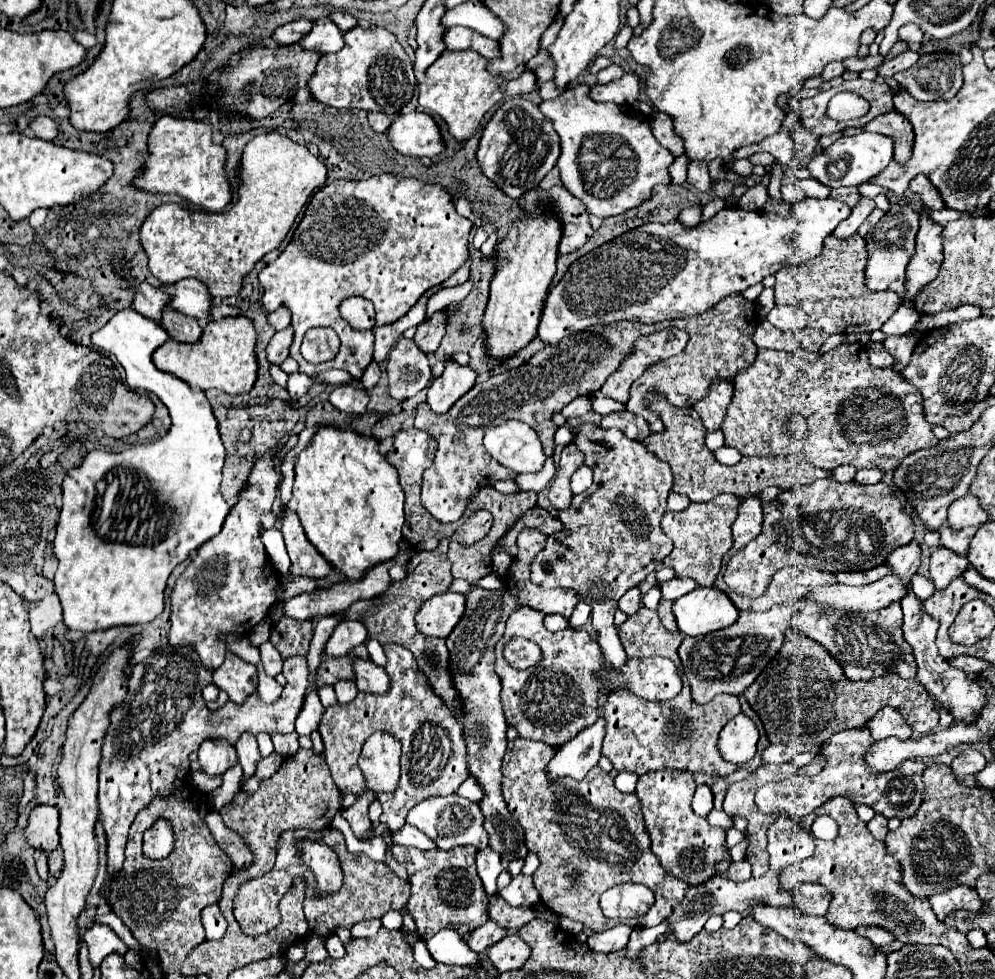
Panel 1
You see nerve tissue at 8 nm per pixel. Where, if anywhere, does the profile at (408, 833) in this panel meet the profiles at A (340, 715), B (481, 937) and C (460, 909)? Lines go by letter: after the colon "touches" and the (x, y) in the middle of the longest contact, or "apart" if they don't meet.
A: touches (397, 829)
B: apart
C: touches (413, 846)

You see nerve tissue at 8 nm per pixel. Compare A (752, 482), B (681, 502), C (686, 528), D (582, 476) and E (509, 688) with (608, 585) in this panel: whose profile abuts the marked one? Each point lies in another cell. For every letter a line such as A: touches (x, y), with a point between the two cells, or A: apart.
A: touches (665, 461)
B: touches (666, 499)
C: touches (666, 536)
D: touches (592, 479)
E: touches (601, 662)

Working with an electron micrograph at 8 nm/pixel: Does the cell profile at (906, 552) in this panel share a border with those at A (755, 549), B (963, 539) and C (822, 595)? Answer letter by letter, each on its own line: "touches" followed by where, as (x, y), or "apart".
A: touches (895, 548)
B: apart
C: touches (899, 579)

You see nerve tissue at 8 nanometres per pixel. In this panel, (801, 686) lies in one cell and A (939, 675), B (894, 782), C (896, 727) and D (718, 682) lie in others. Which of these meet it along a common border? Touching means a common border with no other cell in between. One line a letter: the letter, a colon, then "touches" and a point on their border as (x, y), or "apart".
A: touches (925, 689)
B: touches (841, 730)
C: touches (896, 710)
D: touches (770, 659)

